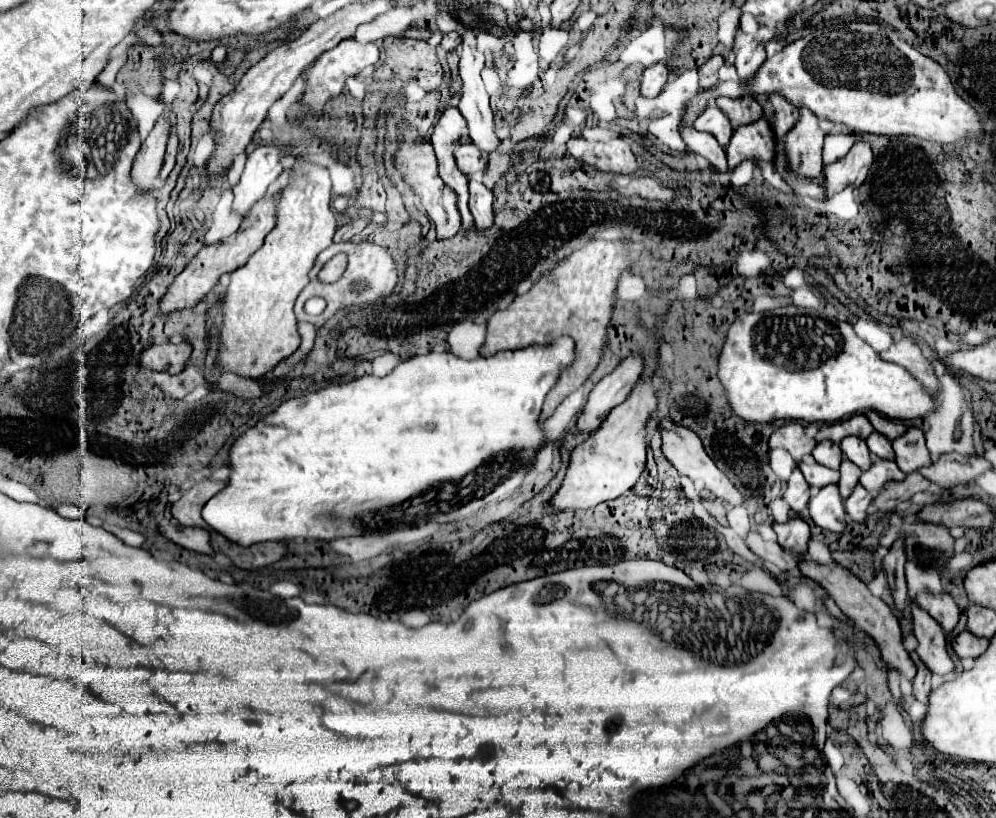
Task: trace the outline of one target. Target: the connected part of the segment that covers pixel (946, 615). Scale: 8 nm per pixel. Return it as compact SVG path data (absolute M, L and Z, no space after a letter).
M920 591L914 601L918 603L920 609L928 611L928 615L940 623L944 633L950 633L956 627L960 609L948 593L940 593L938 597L932 597L932 593L928 591Z

